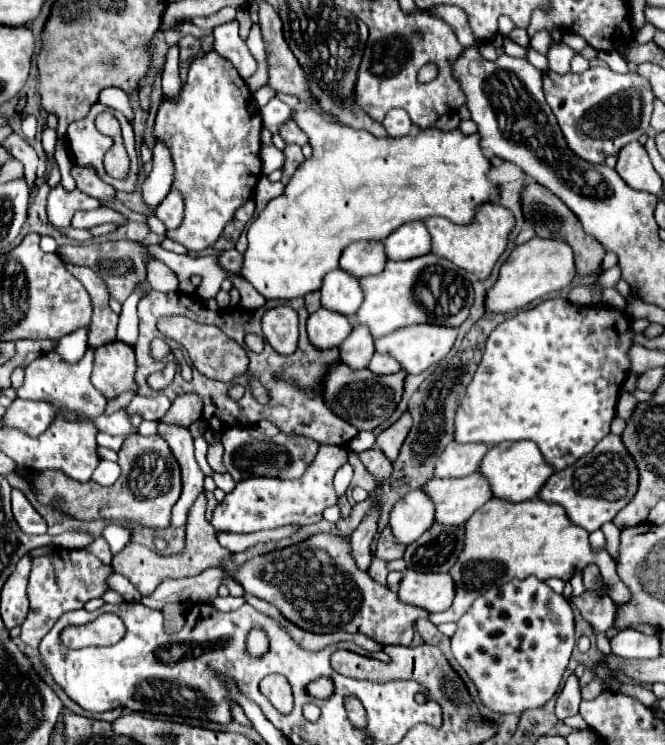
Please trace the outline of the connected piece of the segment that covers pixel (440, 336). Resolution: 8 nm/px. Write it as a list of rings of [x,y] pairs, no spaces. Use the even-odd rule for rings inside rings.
[[[416,323],[412,327],[402,327],[400,331],[392,331],[392,335],[384,335],[376,339],[376,351],[392,355],[408,373],[422,373],[430,365],[438,363],[448,355],[454,341],[458,337],[458,329],[452,327],[432,327],[428,323]]]

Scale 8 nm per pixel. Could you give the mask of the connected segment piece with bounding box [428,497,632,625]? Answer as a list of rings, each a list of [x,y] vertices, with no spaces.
[[[492,497],[466,521],[464,551],[460,553],[456,565],[450,569],[450,575],[456,581],[456,599],[452,607],[444,613],[430,613],[428,621],[440,625],[460,619],[460,615],[468,611],[472,601],[496,583],[504,585],[514,577],[526,579],[530,575],[542,581],[550,577],[568,581],[576,571],[584,569],[590,563],[596,563],[600,567],[604,583],[610,589],[610,597],[616,605],[632,601],[632,593],[616,575],[614,561],[608,557],[608,553],[592,553],[588,543],[588,531],[584,531],[578,525],[572,525],[566,511],[560,505],[546,503],[542,499],[508,503],[506,499]]]

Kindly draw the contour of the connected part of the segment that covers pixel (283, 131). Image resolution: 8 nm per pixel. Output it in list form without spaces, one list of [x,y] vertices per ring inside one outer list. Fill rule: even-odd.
[[[288,119],[288,121],[284,123],[284,127],[280,127],[278,133],[280,133],[280,137],[282,137],[286,143],[296,143],[296,145],[306,145],[306,143],[308,143],[304,131],[300,131],[300,129],[296,127],[296,123],[292,123],[292,119]]]

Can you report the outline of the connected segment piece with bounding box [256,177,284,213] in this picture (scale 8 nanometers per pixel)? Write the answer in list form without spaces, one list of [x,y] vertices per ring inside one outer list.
[[[260,177],[258,185],[256,185],[256,213],[262,211],[270,199],[274,199],[282,193],[284,193],[284,185],[280,181],[270,183],[266,177]]]

